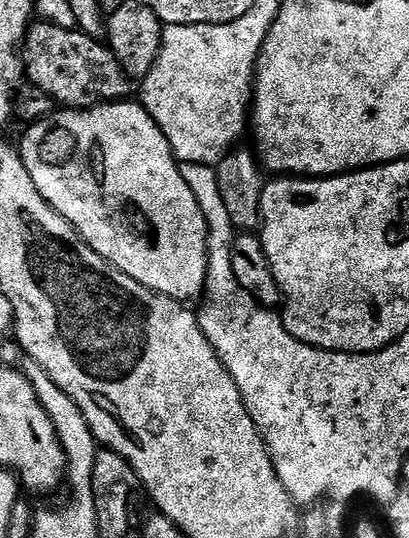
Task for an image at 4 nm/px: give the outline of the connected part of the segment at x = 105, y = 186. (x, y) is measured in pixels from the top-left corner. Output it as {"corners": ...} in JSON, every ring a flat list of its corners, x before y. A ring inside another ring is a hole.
{"corners":[[121,101,104,103,101,107,90,107,87,111,56,109,45,119,31,124,25,131,28,132,25,133,24,140,18,143,18,150,21,161,26,165,26,173,30,173,34,185,38,185,38,193,42,193,45,201,80,234,80,238,86,245,90,245,90,249,94,249,94,253,98,253,110,265,126,273,126,277,134,277,138,285,157,291,160,295,181,301,199,300,203,296,204,282,208,276,208,226,202,217,202,209,198,209,198,201,194,201,194,193,190,185,182,181,180,163,173,157,162,129,158,129,158,125,143,105,136,101]]}

